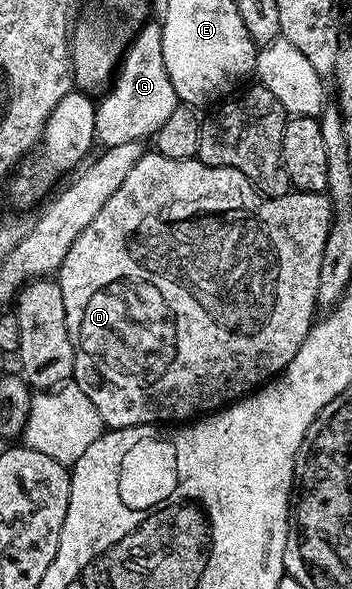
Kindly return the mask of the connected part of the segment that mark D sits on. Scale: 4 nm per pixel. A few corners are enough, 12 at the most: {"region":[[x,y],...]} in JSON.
{"region":[[144,153],[57,271],[104,427],[293,360],[326,193]]}

